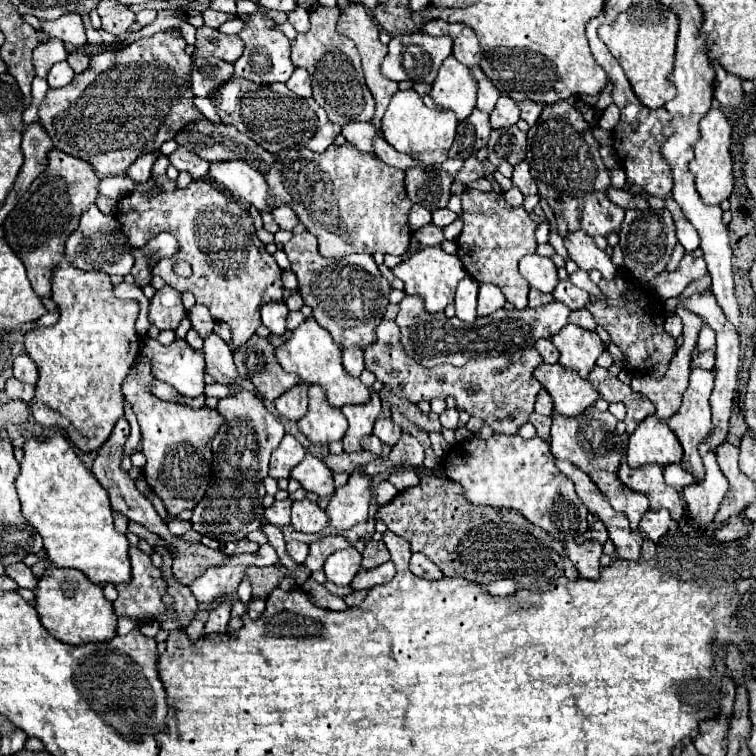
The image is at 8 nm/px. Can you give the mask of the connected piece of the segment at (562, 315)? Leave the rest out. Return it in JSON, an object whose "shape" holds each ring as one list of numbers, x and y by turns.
{"shape":[[405,296,399,304,397,324,401,330,401,344,409,356,413,356,423,366,437,366,437,364,453,364,463,366,473,358,479,356,503,356,513,354,523,348,533,346,539,338,555,336,565,324,569,316,569,308,559,302,551,302,543,308,525,310,495,310,489,316,477,318,475,322,467,324,459,318,447,318,443,312,427,312,423,298,419,296]]}

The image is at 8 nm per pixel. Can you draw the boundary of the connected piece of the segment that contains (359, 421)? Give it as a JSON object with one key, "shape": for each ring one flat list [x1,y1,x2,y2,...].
{"shape":[[371,392,371,400,367,404,359,406,341,406,341,412,349,420,349,428,343,436,343,450,349,452,359,452,361,444,359,440,363,436,369,436,373,432,373,424,381,412,381,400,377,392]]}

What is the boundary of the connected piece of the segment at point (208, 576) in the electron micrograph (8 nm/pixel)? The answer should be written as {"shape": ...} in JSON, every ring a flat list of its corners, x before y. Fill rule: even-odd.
{"shape":[[263,544,255,554,229,556,221,566,211,566,203,576,191,584,191,592,201,604,211,604,213,600,233,594,243,580,249,566,273,566,277,564,277,554,271,544]]}

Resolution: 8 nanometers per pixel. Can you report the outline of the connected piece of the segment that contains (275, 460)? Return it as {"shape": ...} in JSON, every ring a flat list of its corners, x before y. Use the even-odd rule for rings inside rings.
{"shape":[[289,434,283,436,281,444,275,448,269,464,269,476,279,480,279,478,289,478,289,472,305,458,305,448]]}

